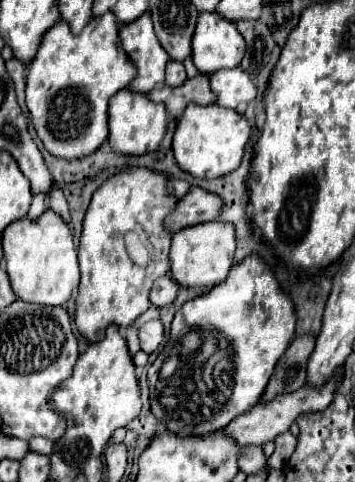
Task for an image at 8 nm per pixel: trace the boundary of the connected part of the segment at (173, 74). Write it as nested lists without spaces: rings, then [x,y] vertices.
[[[168,61],[166,67],[166,85],[170,87],[178,87],[186,81],[186,69],[180,61]]]

